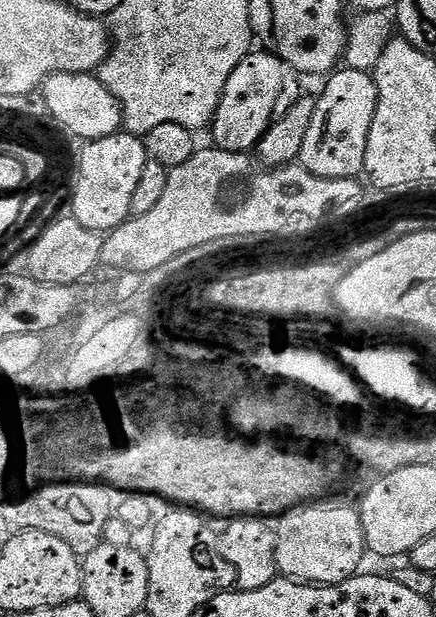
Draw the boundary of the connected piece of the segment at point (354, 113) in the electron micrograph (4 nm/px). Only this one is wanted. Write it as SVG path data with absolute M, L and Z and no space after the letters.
M338 69L325 80L326 88L317 96L312 126L304 136L300 164L318 178L355 179L366 170L364 153L368 149L368 133L372 117L376 117L378 90L369 71Z

